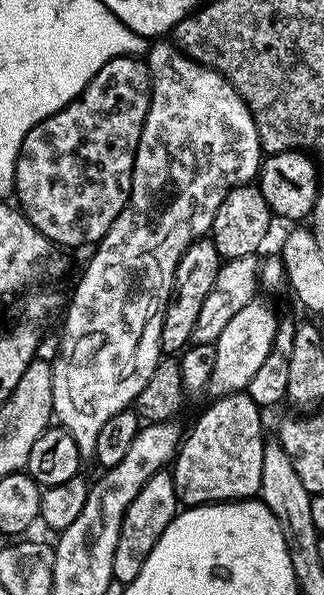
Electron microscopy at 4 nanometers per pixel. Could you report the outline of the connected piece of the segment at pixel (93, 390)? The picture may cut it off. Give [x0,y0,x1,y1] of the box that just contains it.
[51,42,262,462]

